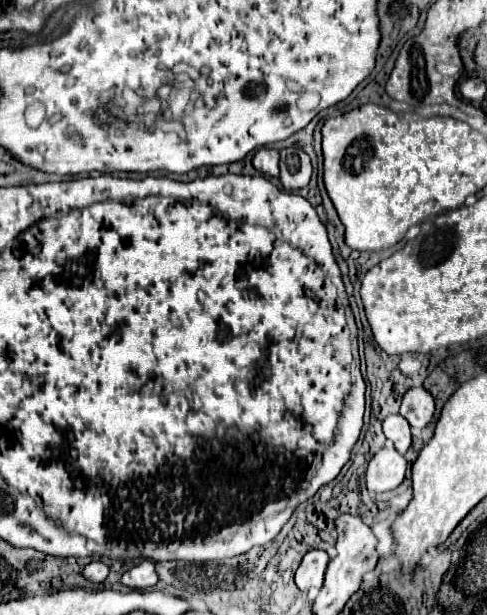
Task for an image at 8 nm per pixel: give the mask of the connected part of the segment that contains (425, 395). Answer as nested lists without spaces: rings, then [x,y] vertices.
[[[415,387],[415,389],[409,389],[405,393],[399,413],[407,419],[407,423],[415,431],[419,431],[419,429],[427,427],[427,423],[433,419],[435,401],[433,401],[429,391],[425,391],[423,387]]]

